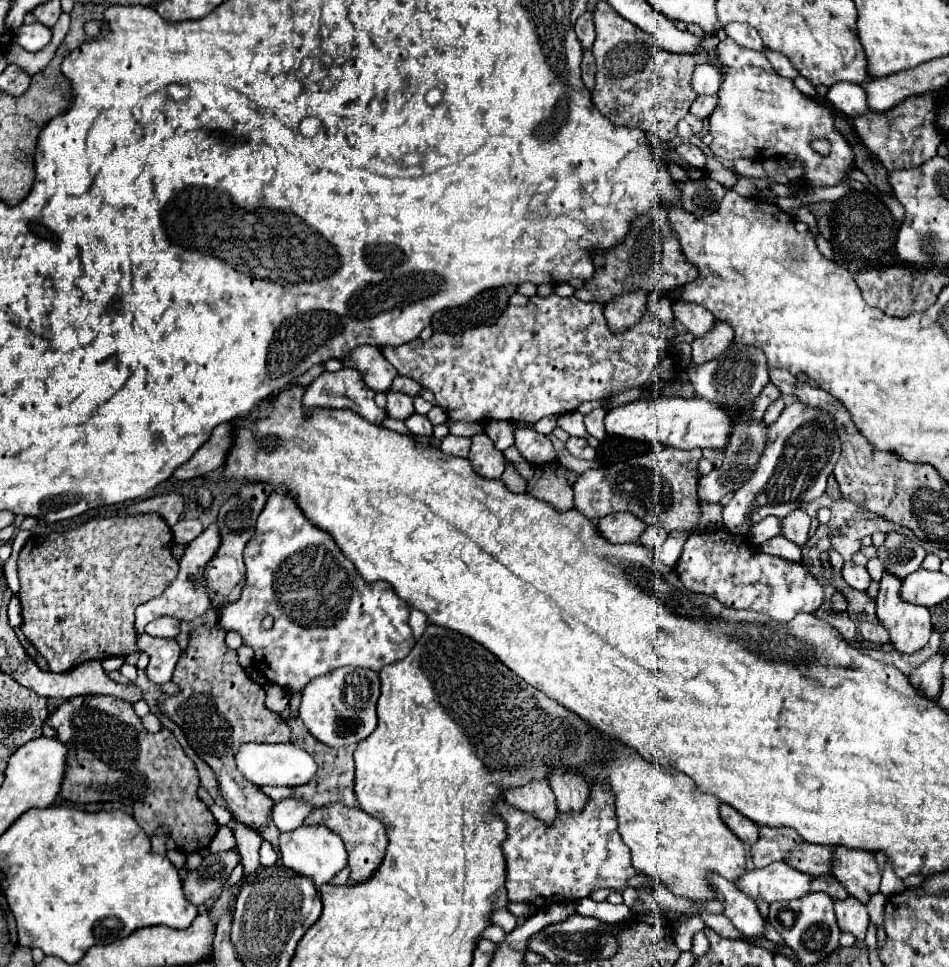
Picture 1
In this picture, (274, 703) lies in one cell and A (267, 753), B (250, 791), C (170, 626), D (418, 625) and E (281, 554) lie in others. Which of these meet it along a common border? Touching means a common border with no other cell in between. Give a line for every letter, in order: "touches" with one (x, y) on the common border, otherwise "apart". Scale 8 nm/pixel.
A: apart
B: touches (265, 705)
C: apart
D: apart
E: touches (279, 685)

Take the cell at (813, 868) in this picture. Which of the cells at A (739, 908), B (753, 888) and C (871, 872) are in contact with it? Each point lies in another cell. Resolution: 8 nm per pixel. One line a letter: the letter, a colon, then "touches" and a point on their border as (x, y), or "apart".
A: apart
B: touches (798, 869)
C: touches (831, 860)

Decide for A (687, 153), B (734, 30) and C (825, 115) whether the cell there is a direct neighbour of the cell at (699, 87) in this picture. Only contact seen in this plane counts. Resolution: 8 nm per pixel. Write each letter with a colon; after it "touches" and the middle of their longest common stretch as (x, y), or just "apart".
A: apart
B: apart
C: touches (721, 79)

